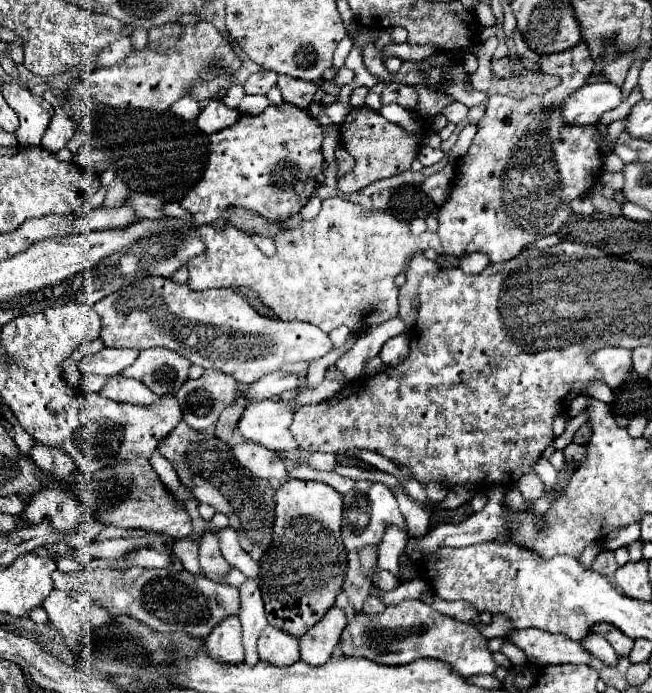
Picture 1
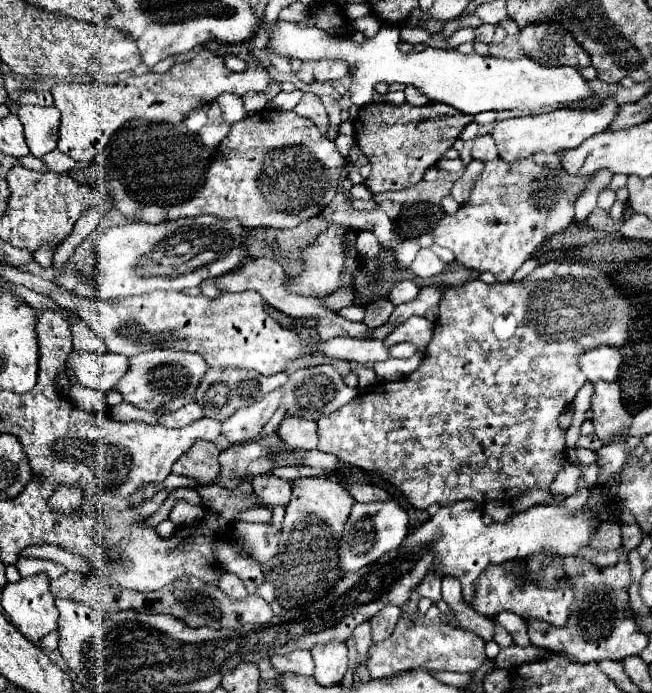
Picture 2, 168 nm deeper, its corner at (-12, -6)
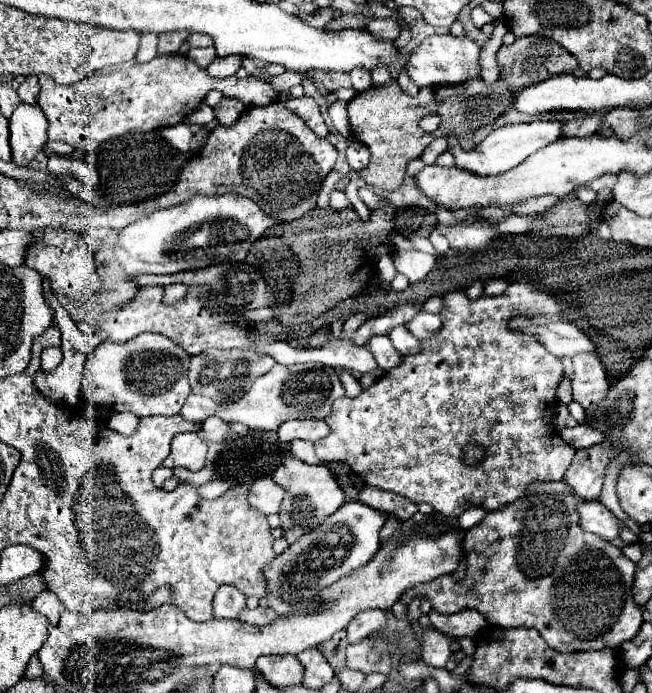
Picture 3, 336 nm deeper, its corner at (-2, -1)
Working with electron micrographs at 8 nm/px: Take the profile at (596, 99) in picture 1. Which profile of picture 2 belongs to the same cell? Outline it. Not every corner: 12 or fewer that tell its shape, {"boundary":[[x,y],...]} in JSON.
{"boundary":[[620,102],[496,122],[504,160],[580,146],[608,130]]}

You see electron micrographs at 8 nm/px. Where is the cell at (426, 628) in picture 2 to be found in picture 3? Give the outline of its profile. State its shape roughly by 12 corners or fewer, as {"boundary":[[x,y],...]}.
{"boundary":[[428,627],[422,643],[422,661],[444,667],[450,639]]}

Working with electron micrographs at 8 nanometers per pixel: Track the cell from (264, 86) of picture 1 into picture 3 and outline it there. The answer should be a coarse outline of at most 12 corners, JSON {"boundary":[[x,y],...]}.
{"boundary":[[224,97],[212,107],[220,125],[232,125],[244,105]]}

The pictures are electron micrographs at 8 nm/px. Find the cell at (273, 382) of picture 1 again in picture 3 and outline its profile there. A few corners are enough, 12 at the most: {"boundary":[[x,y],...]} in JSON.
{"boundary":[[218,417],[202,423],[202,437],[222,443],[228,435],[228,423]]}

